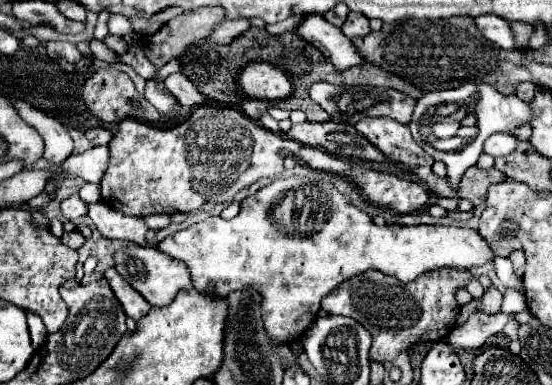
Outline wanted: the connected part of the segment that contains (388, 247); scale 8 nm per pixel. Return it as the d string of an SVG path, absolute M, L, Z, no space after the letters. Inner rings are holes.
M292 175L288 179L276 179L270 185L256 191L254 195L246 197L242 201L240 213L234 219L208 217L174 233L172 237L166 237L162 243L156 245L156 249L186 263L192 275L192 283L198 289L204 291L208 285L214 285L216 297L224 297L240 289L252 289L260 293L266 335L278 345L300 341L320 311L320 299L328 295L334 287L338 287L342 281L360 275L368 269L382 271L384 275L392 275L408 283L426 271L444 267L470 269L474 265L490 263L496 257L474 229L446 227L446 225L412 225L400 229L390 229L388 225L378 227L372 223L370 215L354 207L350 199L326 179L298 177L298 175ZM286 193L290 193L290 205L292 205L292 219L290 219L292 231L290 227L286 229L286 225L282 225L284 223L282 219L274 217L274 211L282 205Z

